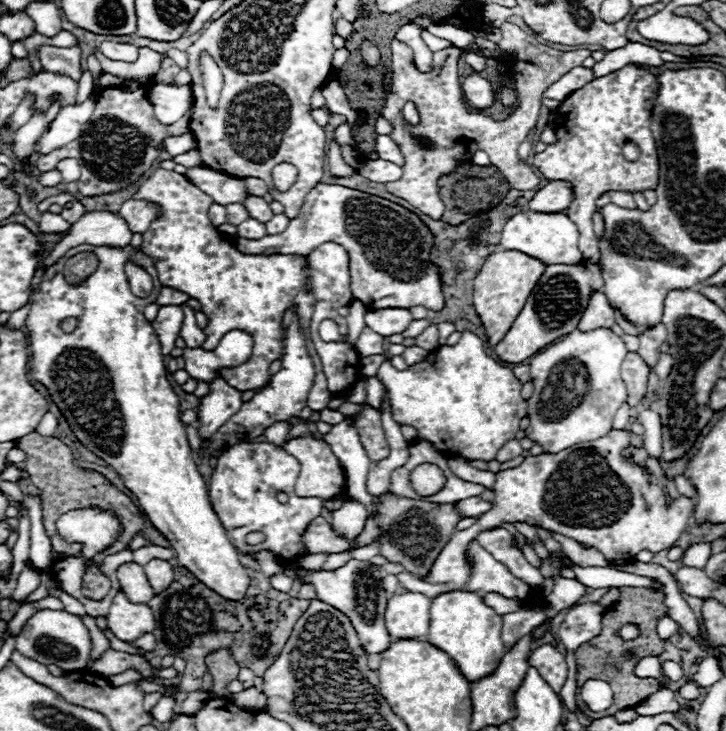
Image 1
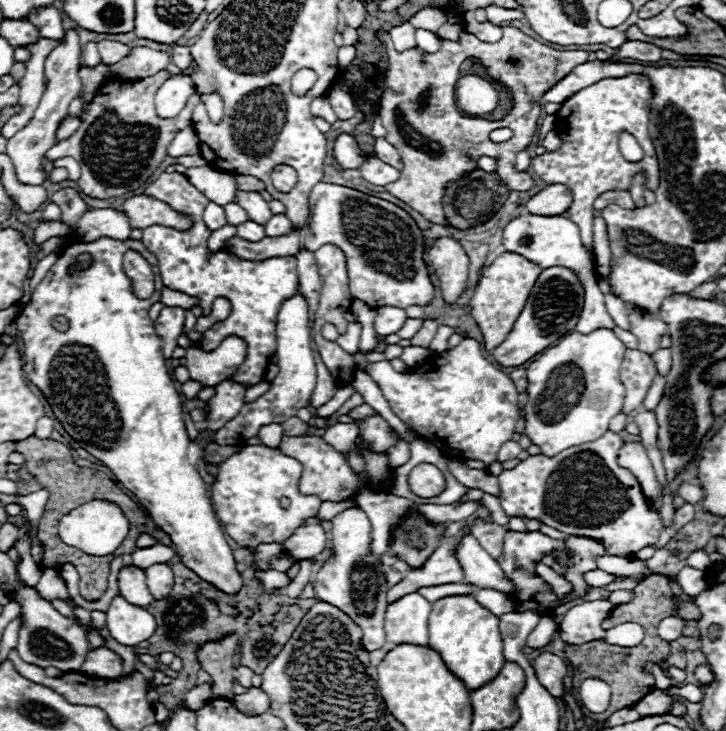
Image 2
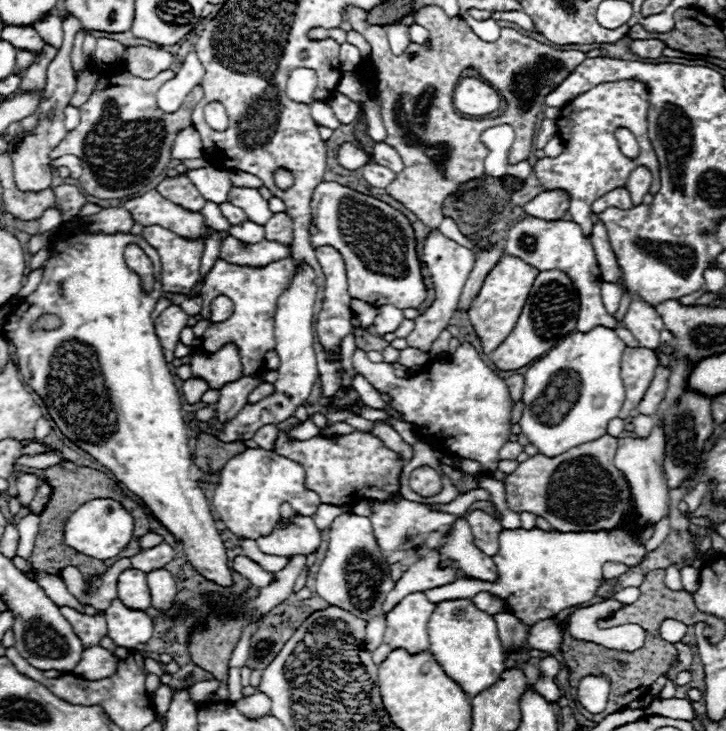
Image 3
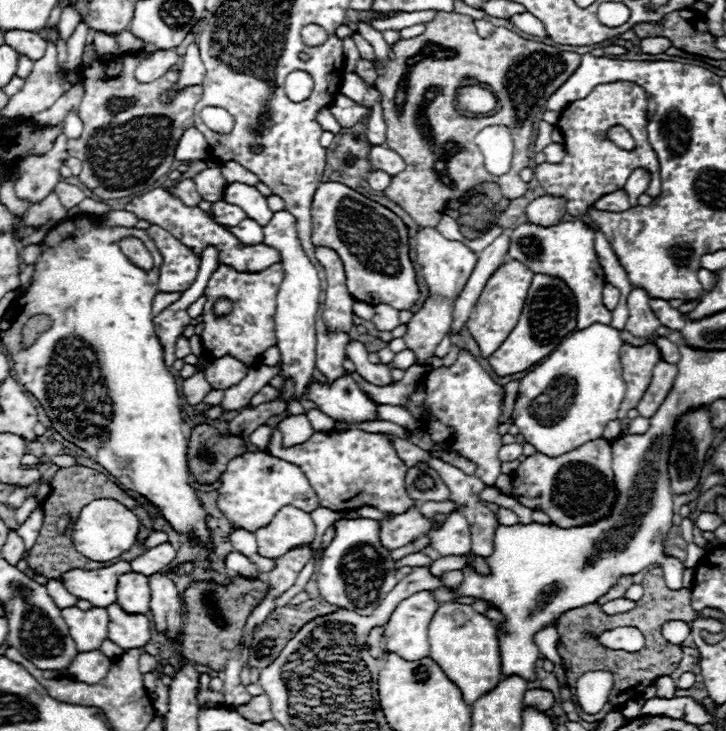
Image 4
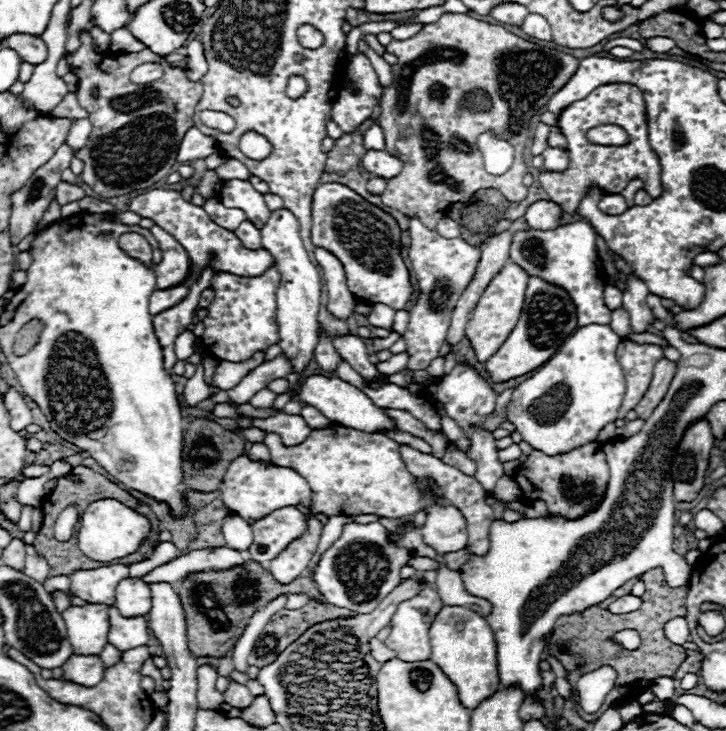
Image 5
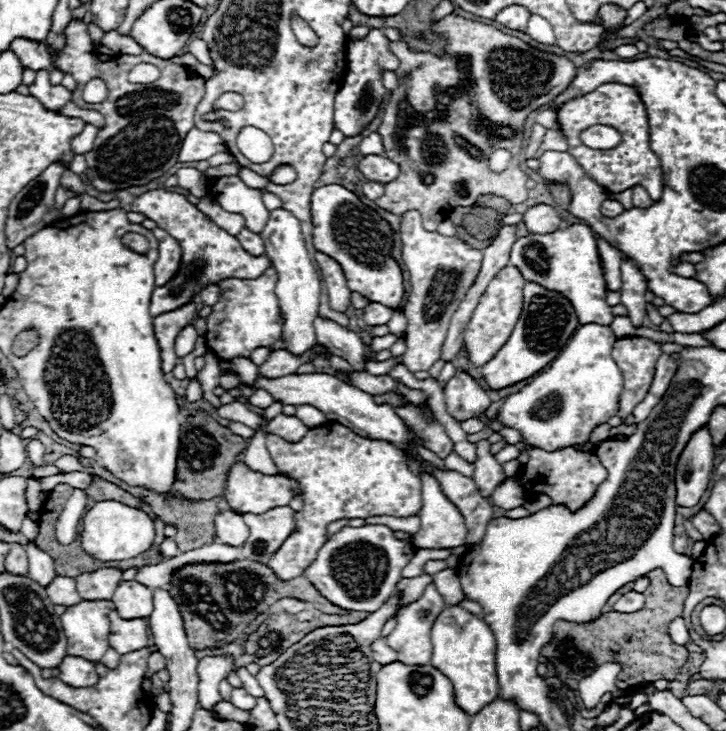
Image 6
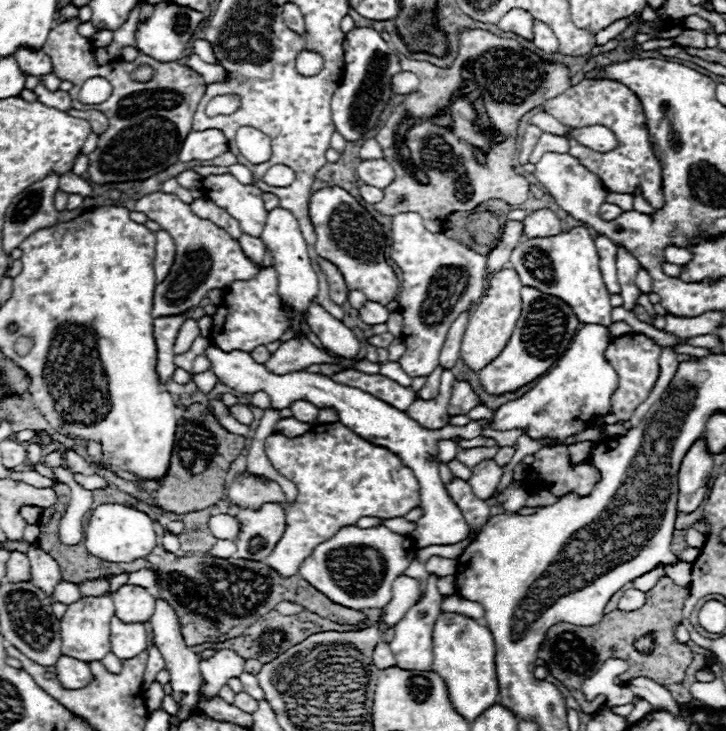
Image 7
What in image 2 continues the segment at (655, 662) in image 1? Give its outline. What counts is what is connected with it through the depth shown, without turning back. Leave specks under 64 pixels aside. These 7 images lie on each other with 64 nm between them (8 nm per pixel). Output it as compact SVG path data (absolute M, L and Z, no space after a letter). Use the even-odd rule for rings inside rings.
M648 662L646 666L644 666L644 670L646 672L650 672L652 676L655 678L655 686L656 688L662 688L662 690L666 690L670 684L670 678L664 674L664 670L658 666L658 664L654 664L654 662Z

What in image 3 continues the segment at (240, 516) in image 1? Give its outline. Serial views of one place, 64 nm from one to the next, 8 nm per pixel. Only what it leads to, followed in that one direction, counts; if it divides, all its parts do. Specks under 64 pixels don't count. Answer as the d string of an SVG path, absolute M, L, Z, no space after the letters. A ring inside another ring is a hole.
M246 448L242 454L230 458L220 470L220 482L212 496L212 506L220 520L236 538L258 540L274 532L280 522L280 504L290 502L294 514L312 516L322 504L320 498L304 488L304 468L274 450Z

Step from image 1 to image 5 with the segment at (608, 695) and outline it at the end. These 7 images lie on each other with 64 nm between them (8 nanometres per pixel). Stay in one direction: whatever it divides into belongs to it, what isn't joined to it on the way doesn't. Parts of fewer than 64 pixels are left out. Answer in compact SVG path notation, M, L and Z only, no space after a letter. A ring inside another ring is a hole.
M602 666L600 670L592 670L580 676L576 684L576 696L582 710L588 714L596 712L602 706L606 694L614 688L614 680L616 680L616 670L612 670L610 666Z

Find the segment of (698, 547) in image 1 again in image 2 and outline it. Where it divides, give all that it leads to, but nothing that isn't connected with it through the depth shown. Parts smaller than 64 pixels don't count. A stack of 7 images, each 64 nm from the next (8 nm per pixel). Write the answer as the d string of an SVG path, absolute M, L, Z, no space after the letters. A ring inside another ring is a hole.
M696 550L688 556L688 566L696 568L696 570L706 570L708 564L710 564L710 560L708 560L708 554L704 550Z

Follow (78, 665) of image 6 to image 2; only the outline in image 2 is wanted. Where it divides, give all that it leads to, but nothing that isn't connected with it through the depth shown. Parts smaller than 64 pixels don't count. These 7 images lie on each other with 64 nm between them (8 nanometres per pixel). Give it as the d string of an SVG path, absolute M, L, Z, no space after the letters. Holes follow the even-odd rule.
M108 648L90 650L80 672L98 678L116 678L116 674L122 672L122 658Z

